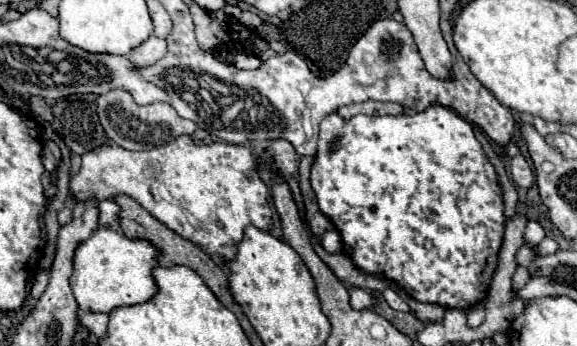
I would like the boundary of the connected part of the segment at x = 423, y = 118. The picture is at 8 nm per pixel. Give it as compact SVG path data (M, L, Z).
M429 106L417 114L397 114L397 116L365 116L357 114L349 120L343 120L339 114L329 114L321 122L319 132L319 146L315 154L315 164L311 168L311 186L317 196L321 212L337 226L341 232L345 252L353 258L355 266L367 274L381 274L389 280L401 284L407 294L411 294L419 302L441 304L445 308L471 308L477 304L489 290L491 278L497 268L497 254L503 242L503 228L505 228L505 214L503 214L503 196L501 186L497 182L497 172L493 164L487 160L481 144L473 134L473 126L463 120L457 112L445 106Z

